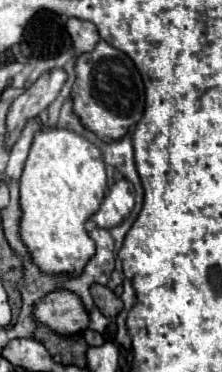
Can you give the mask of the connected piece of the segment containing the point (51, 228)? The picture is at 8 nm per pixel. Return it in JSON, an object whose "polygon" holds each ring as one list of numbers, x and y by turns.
{"polygon":[[42,128,30,148,24,172,20,176,20,240,26,244,32,262,38,266,38,270,46,276,80,276,84,272,86,262,94,256,94,242,88,236,86,222,90,216,98,210,102,198,106,192,106,166,102,160,100,150,82,138,76,132,70,130,58,130,58,128]]}

